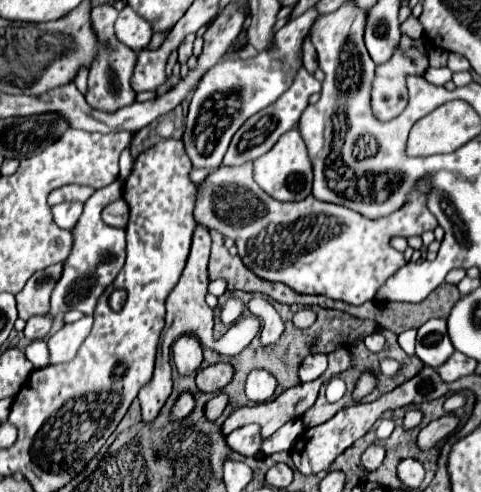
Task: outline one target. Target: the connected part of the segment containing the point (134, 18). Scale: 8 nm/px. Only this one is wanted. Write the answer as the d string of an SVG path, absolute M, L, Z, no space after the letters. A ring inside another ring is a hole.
M125 6L125 10L119 12L119 18L115 22L115 36L119 42L139 52L151 42L153 30L149 28L149 24L145 24L145 20L141 20L141 16L137 16L129 6Z

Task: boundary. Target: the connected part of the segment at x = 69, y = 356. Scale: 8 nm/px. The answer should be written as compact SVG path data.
M83 316L73 324L65 324L57 334L53 334L47 344L51 352L51 364L63 364L73 360L79 344L85 340L93 326L93 316Z

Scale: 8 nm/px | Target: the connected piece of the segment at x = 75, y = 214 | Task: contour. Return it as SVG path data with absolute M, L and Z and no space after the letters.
M65 202L65 204L59 204L59 206L53 206L53 220L59 228L63 230L73 230L77 226L77 220L83 212L83 204L77 204L77 202Z

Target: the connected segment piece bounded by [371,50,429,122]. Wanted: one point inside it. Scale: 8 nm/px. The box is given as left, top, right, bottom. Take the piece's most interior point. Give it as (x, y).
(389, 96)

